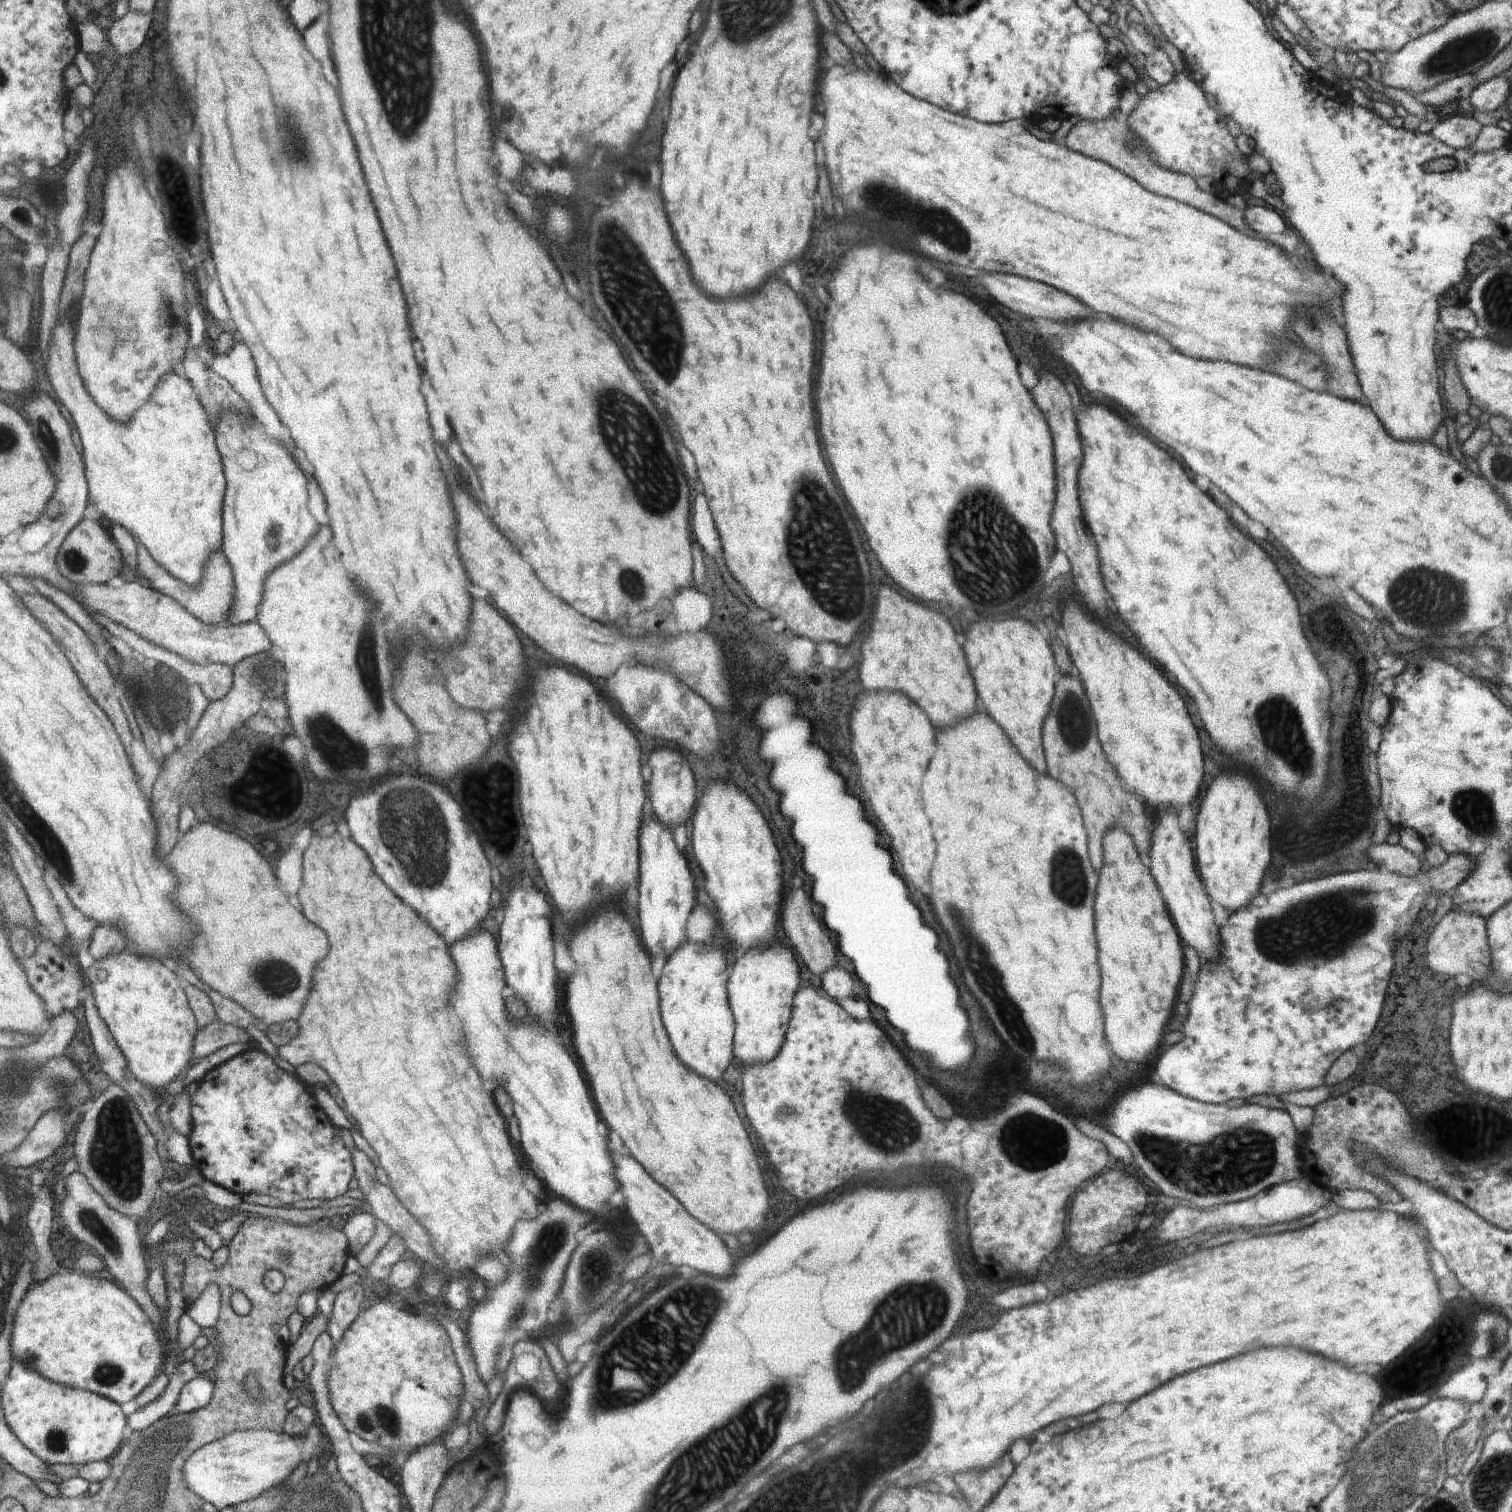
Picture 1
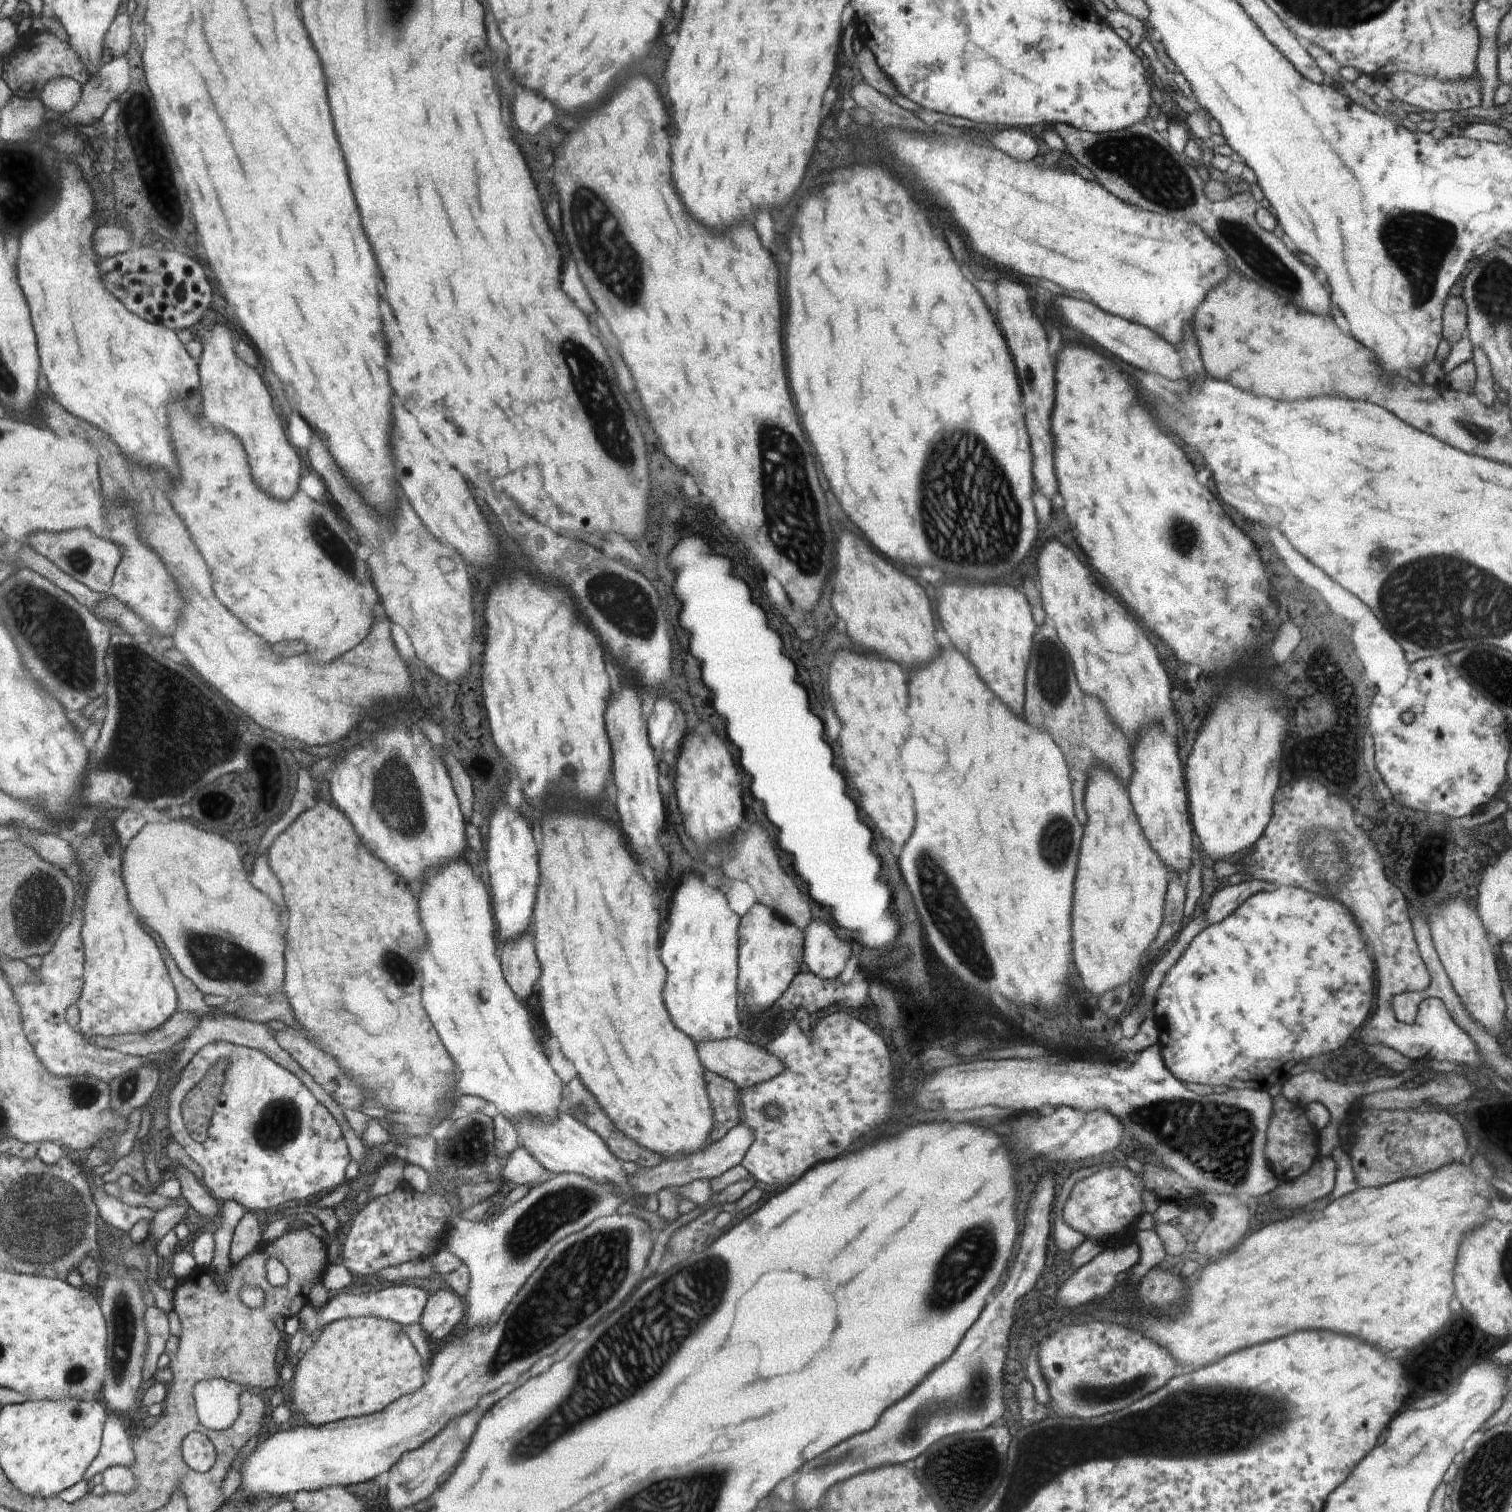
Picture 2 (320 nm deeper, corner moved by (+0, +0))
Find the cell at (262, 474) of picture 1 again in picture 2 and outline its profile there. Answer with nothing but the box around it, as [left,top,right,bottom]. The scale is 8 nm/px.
[198,323,302,499]

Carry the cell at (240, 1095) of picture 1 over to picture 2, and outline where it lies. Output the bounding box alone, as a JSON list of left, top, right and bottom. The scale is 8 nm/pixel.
[167,1041,351,1210]

